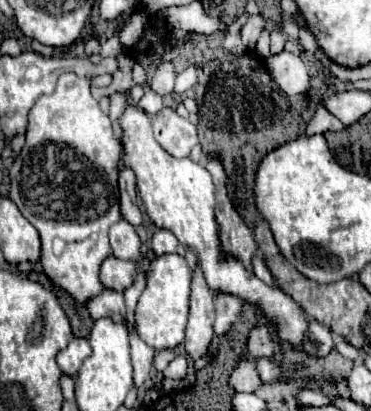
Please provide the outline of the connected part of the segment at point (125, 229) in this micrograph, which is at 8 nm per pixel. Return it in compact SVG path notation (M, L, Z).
M122 219L110 227L110 245L112 245L114 257L132 261L132 263L136 263L136 267L140 267L140 269L144 269L144 273L148 273L150 259L142 255L142 241L128 221Z

